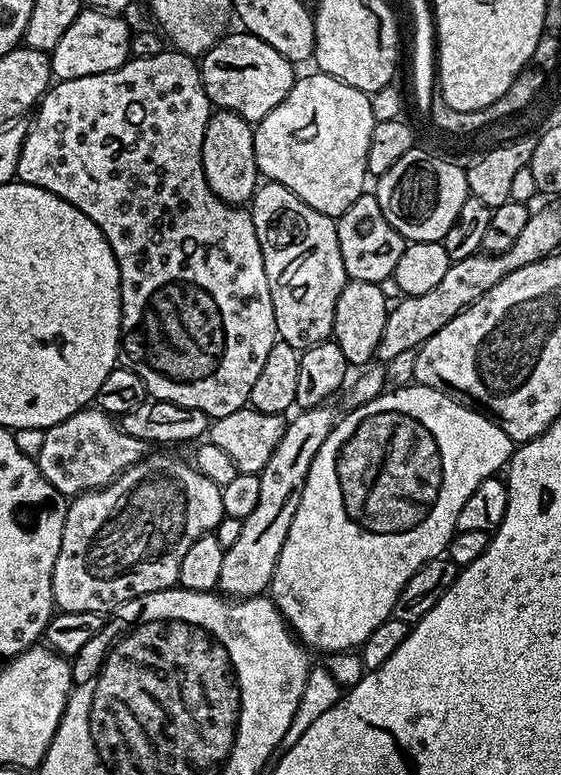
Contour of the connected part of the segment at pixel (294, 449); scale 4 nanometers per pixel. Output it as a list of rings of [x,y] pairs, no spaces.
[[[321,406],[300,410],[295,413],[297,416],[293,420],[287,421],[282,442],[278,442],[274,454],[270,454],[270,462],[266,462],[266,466],[258,473],[262,486],[258,494],[258,506],[242,521],[241,536],[286,536],[289,533],[290,522],[293,521],[300,501],[300,491],[304,488],[304,479],[310,470],[310,462],[314,462],[334,423],[330,409]]]

